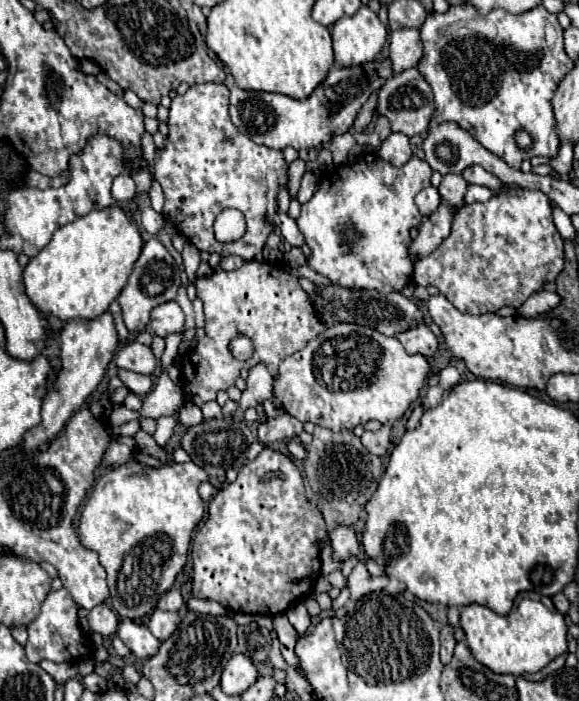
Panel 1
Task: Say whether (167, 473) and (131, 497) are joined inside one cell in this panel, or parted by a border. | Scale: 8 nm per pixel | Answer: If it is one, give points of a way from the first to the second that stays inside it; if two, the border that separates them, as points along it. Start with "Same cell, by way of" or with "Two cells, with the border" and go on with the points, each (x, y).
Same cell, by way of (155, 488), (151, 501), (128, 494)

